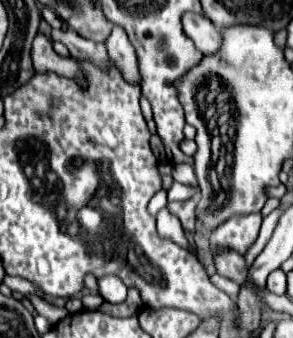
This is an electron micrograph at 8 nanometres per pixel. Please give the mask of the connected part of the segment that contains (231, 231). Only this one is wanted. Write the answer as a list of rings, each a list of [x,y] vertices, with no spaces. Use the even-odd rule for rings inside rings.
[[[261,212],[231,216],[209,234],[209,242],[215,248],[233,248],[239,254],[245,254],[245,250],[257,240],[261,222]]]

